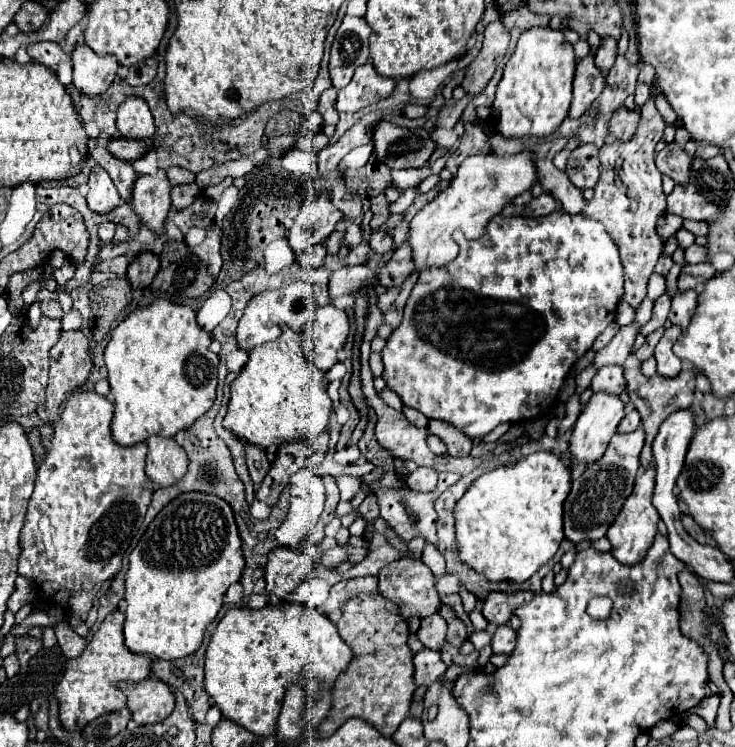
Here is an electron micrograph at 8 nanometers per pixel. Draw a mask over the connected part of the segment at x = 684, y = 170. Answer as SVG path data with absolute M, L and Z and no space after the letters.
M677 143L667 145L655 155L655 163L663 175L669 175L675 181L675 185L687 185L691 177L691 157Z

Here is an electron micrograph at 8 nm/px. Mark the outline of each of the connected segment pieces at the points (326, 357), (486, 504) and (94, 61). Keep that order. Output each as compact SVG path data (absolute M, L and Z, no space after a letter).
M325 305L317 309L315 321L303 333L305 357L319 371L327 371L337 363L337 351L345 345L349 335L349 321L345 311Z
M551 451L531 453L515 465L503 465L477 477L455 505L455 545L461 563L491 583L529 581L559 549L563 541L563 503L571 489L569 467Z
M79 45L73 51L73 85L87 97L97 97L109 89L115 79L119 63L115 57L99 57L91 53L87 45Z

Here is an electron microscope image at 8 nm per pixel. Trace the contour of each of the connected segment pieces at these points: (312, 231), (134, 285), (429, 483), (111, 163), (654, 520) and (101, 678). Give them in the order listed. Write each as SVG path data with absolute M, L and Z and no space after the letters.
M327 191L311 195L301 207L301 213L293 219L293 225L287 233L293 253L301 255L307 249L323 243L341 219L343 213L331 203Z
M141 253L137 259L129 265L127 279L131 289L145 289L151 285L153 277L159 271L159 259L153 253Z
M419 467L413 473L409 473L407 477L407 487L413 491L433 491L437 485L437 471L435 469L427 469L427 467Z
M99 139L93 149L91 149L91 157L109 173L109 177L113 179L121 199L125 203L131 203L131 189L133 189L133 183L137 179L131 163L127 161L119 161L117 157L113 157L111 153L107 153L105 145L109 143L109 139Z
M655 467L647 469L647 473L639 473L639 479L635 483L633 493L625 501L621 513L617 515L615 523L607 531L607 539L611 543L611 555L621 563L621 565L637 565L643 561L647 549L653 543L653 537L657 535L657 523L659 523L659 513L651 503L653 497L653 479L655 479Z
M113 611L99 625L97 633L87 643L85 651L77 659L65 663L65 673L55 687L55 697L59 701L59 723L67 731L83 729L89 721L119 711L125 707L125 695L119 689L119 681L143 681L151 673L151 659L123 649L123 623L125 615Z

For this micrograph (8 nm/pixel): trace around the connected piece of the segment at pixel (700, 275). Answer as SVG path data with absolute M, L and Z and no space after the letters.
M709 263L685 265L685 267L681 269L681 273L679 273L677 287L679 287L679 291L687 291L687 289L699 291L707 279L715 277L715 273L717 273L717 271L715 271Z

